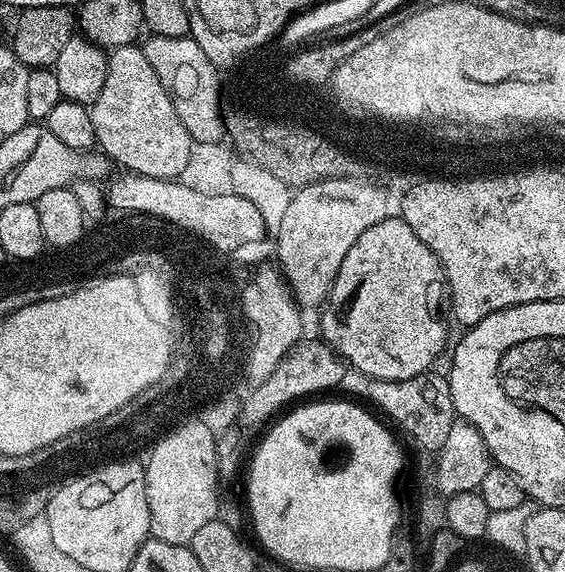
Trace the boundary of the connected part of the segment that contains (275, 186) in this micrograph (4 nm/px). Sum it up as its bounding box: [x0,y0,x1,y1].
[180,141,292,232]

